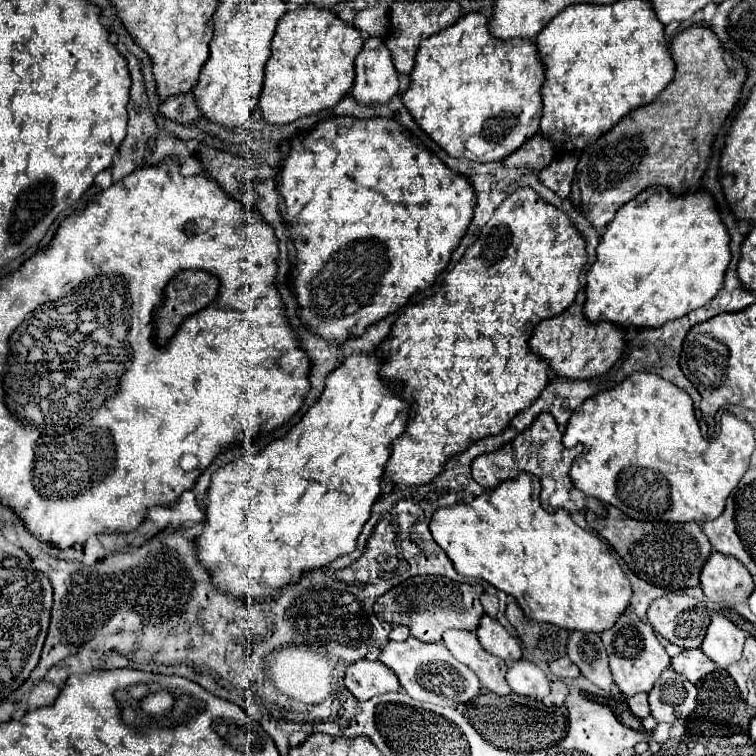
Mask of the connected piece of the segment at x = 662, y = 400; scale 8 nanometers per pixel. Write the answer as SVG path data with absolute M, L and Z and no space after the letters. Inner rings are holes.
M632 373L614 389L586 399L570 417L562 443L566 447L584 445L584 451L570 469L574 485L604 503L610 503L638 521L674 521L704 523L722 515L732 489L744 477L754 451L752 427L732 413L721 417L717 439L707 440L700 433L688 393L654 373Z

